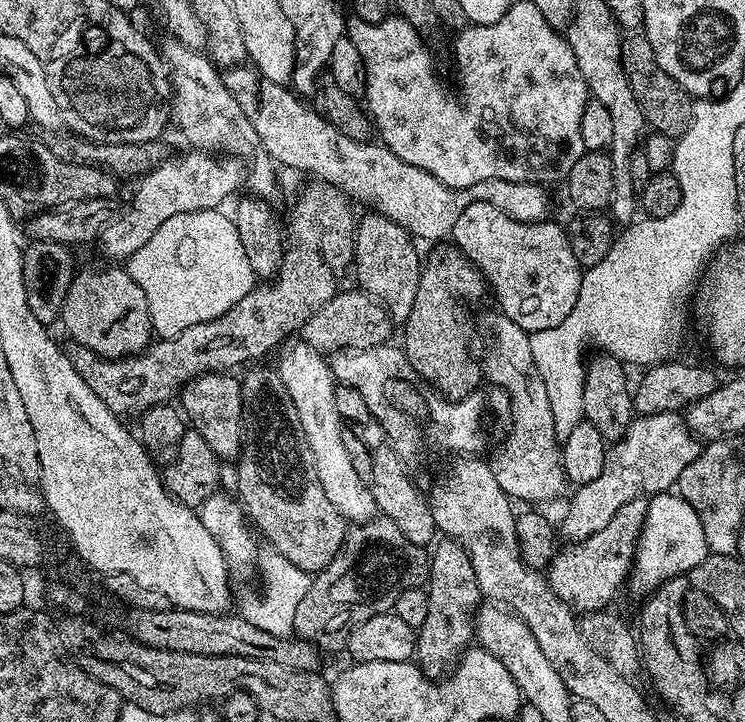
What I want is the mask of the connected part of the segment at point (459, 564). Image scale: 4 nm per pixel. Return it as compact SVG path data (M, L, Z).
M454 538L440 539L435 541L430 552L426 581L426 622L422 622L422 626L416 632L414 653L419 668L429 678L443 677L460 659L465 649L473 643L474 613L482 598L480 587L474 578L474 566L470 566L470 558L464 545Z

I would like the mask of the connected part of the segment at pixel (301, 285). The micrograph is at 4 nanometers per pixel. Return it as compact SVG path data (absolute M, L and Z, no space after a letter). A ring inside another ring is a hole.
M323 182L308 183L312 184L305 186L304 193L297 198L296 205L292 208L292 225L289 228L287 225L286 228L284 261L280 264L278 275L271 282L251 288L243 298L234 302L234 306L230 306L230 310L226 310L226 314L213 320L198 322L194 326L186 326L186 330L178 334L149 343L144 351L136 353L135 356L121 356L119 360L108 360L77 343L71 345L70 352L74 357L76 369L83 375L90 390L94 390L98 398L102 398L109 410L121 418L129 418L128 416L132 415L135 417L156 404L175 401L175 396L177 399L184 388L200 376L211 372L227 373L229 370L236 370L232 368L238 367L239 364L247 365L249 362L259 361L256 359L270 351L283 336L288 336L291 332L299 333L304 323L314 318L314 314L318 314L318 310L322 310L322 306L326 306L326 302L336 296L341 287L340 275L347 268L349 271L356 254L358 220L355 215L352 217L353 201L341 188Z

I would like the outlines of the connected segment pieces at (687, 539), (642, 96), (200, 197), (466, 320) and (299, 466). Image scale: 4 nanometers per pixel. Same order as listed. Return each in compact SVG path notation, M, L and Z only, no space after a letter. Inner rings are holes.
M671 491L659 492L648 500L644 525L636 540L630 586L632 582L632 588L640 598L647 597L662 581L684 576L708 555L710 553L702 534L702 522L698 522L698 514L694 514L694 510L680 495Z
M628 34L623 37L620 45L620 61L626 78L634 90L636 100L640 104L647 127L653 133L678 138L682 134L686 134L686 130L690 126L694 100L677 80L670 78L670 74L666 74L666 70L657 66L651 55L652 47L647 36Z
M188 150L185 156L169 158L161 162L156 168L150 170L144 176L139 177L136 193L132 196L132 201L124 209L117 211L113 215L112 221L101 230L98 237L100 252L108 262L127 262L129 258L150 238L154 238L154 230L166 222L166 218L174 218L174 214L186 214L187 212L201 212L207 208L219 209L220 203L242 184L242 170L240 174L240 164L236 160L231 160L228 154L213 154L211 151Z
M448 242L435 245L432 253L423 257L418 278L418 294L414 294L414 306L410 306L410 314L402 321L404 328L404 344L402 351L414 366L414 370L427 384L432 385L445 400L465 400L465 398L482 384L482 364L472 357L472 320L464 309L459 296L480 296L486 292L486 281L476 269L472 261L465 258L459 248Z
M260 366L249 367L249 372L240 380L240 399L244 401L245 414L240 454L234 464L236 488L240 491L238 500L255 531L272 543L269 545L274 551L298 566L298 570L315 574L323 570L338 554L344 541L346 521L338 510L334 510L330 498L326 498L326 490L322 490L322 482L318 482L318 474L314 470L314 454L310 454L310 446L302 434L302 426L294 410L294 402L279 371L272 369L271 372L268 368L256 367Z

